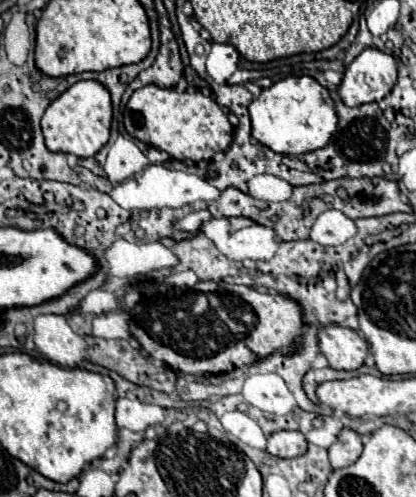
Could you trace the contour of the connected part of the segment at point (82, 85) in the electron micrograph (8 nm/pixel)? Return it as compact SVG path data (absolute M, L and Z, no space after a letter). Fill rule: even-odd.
M81 80L49 104L41 118L45 146L51 152L75 154L77 158L95 156L109 140L113 108L109 92L95 80Z

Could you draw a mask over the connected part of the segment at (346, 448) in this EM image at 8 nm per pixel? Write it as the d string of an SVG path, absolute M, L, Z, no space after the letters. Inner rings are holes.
M343 428L337 442L329 448L329 462L333 468L351 466L359 458L361 450L363 450L363 444L359 434L349 428Z

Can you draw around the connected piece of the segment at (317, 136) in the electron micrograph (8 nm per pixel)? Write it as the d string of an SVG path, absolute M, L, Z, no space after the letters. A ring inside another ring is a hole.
M289 76L263 90L251 104L251 134L279 154L305 154L323 148L337 130L337 114L329 92L309 76Z

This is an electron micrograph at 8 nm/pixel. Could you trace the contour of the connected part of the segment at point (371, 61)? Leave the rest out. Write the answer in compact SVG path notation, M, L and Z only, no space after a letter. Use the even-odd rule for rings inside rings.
M365 48L343 72L339 96L345 106L361 106L385 98L397 82L397 62L393 56Z

